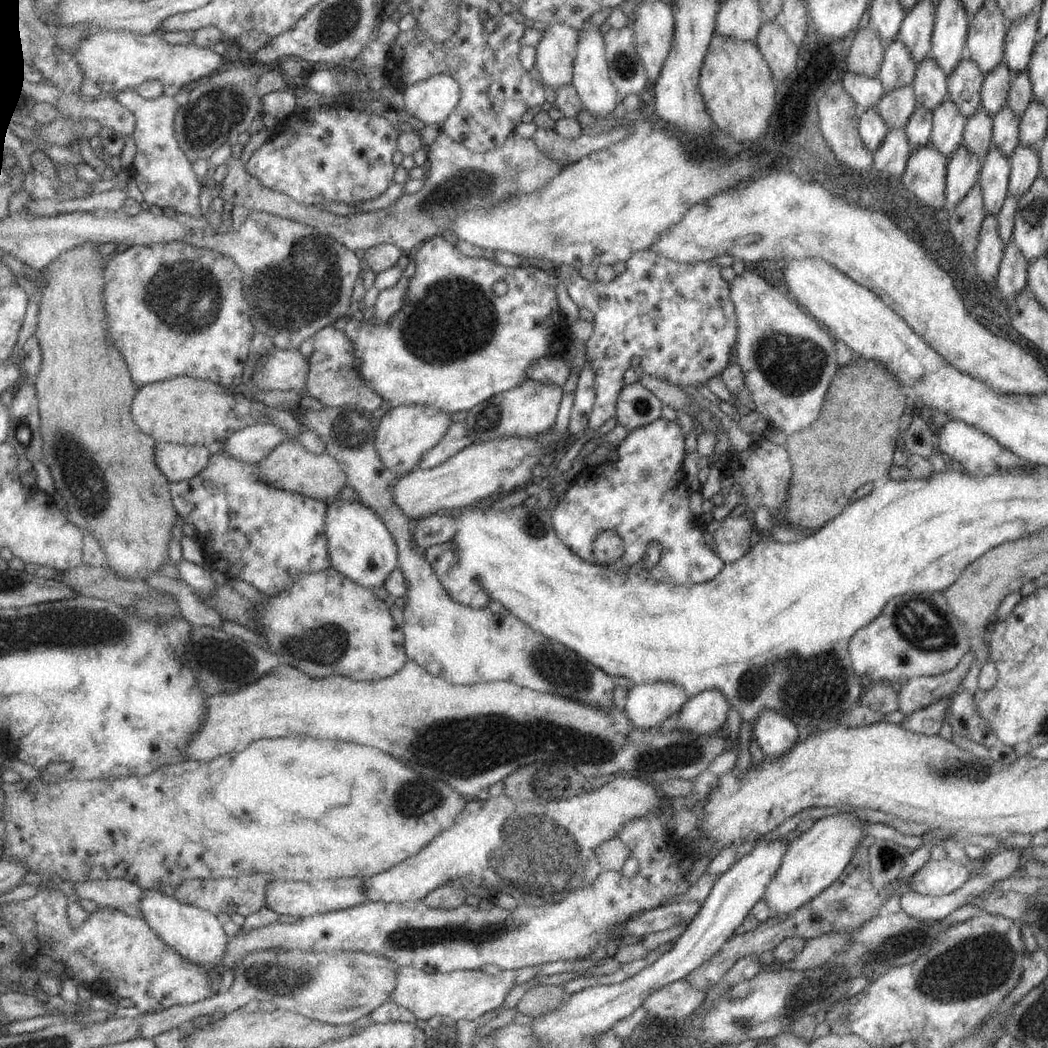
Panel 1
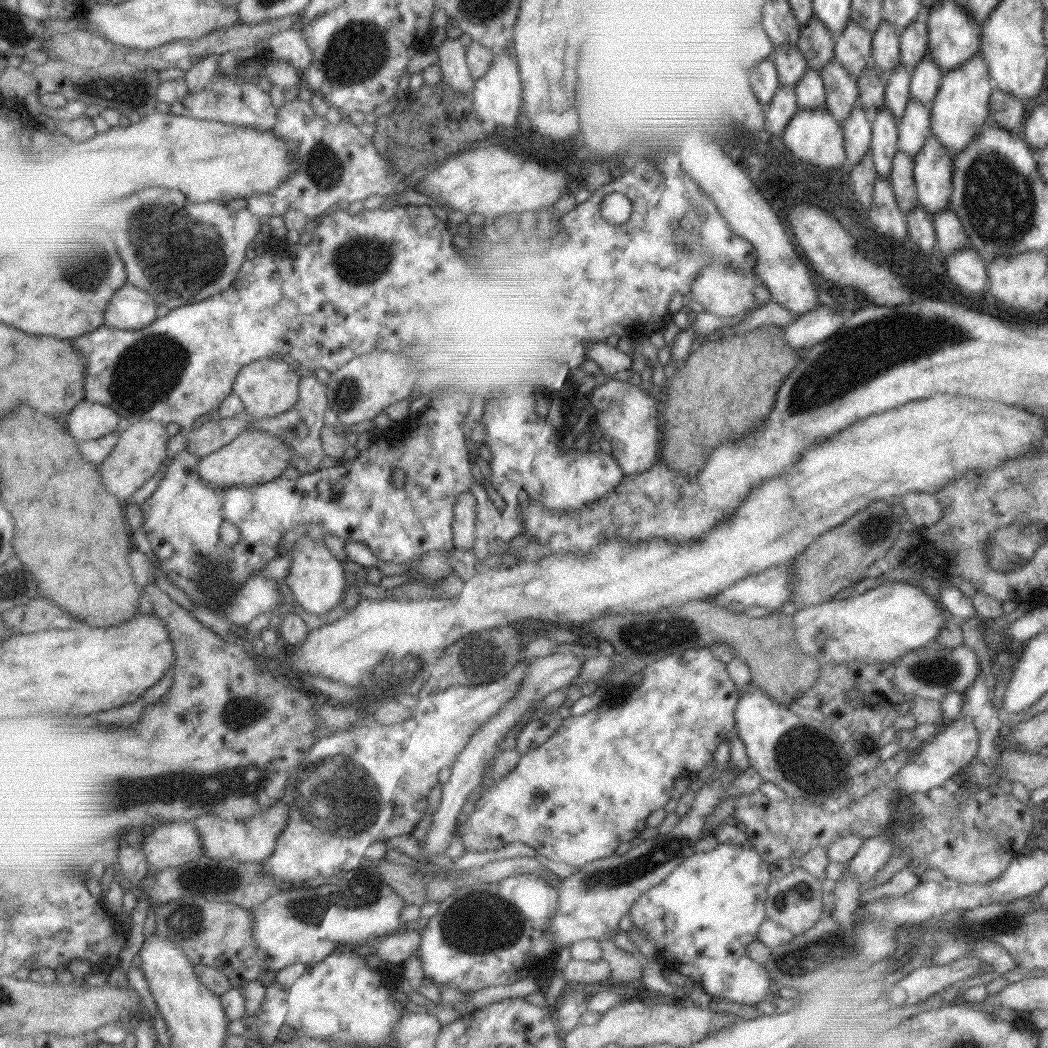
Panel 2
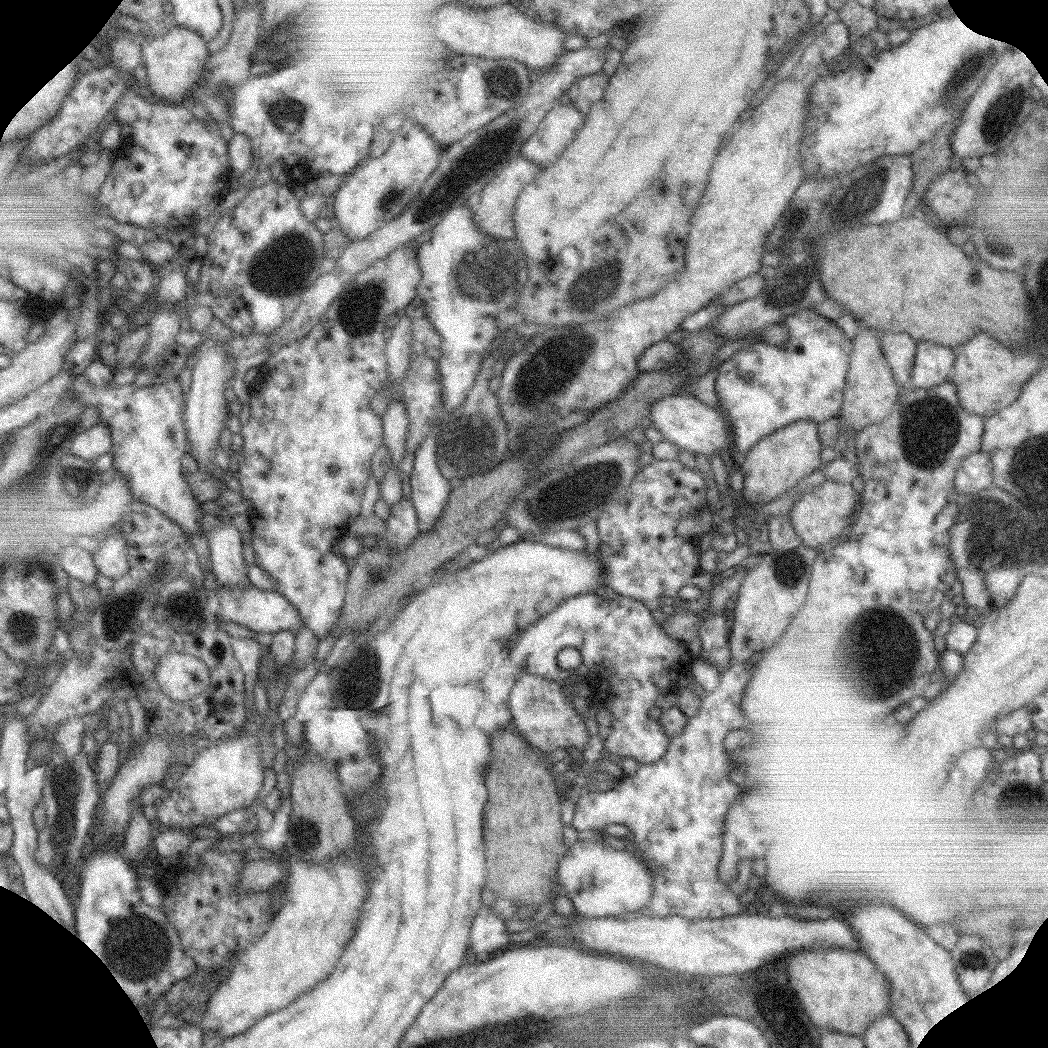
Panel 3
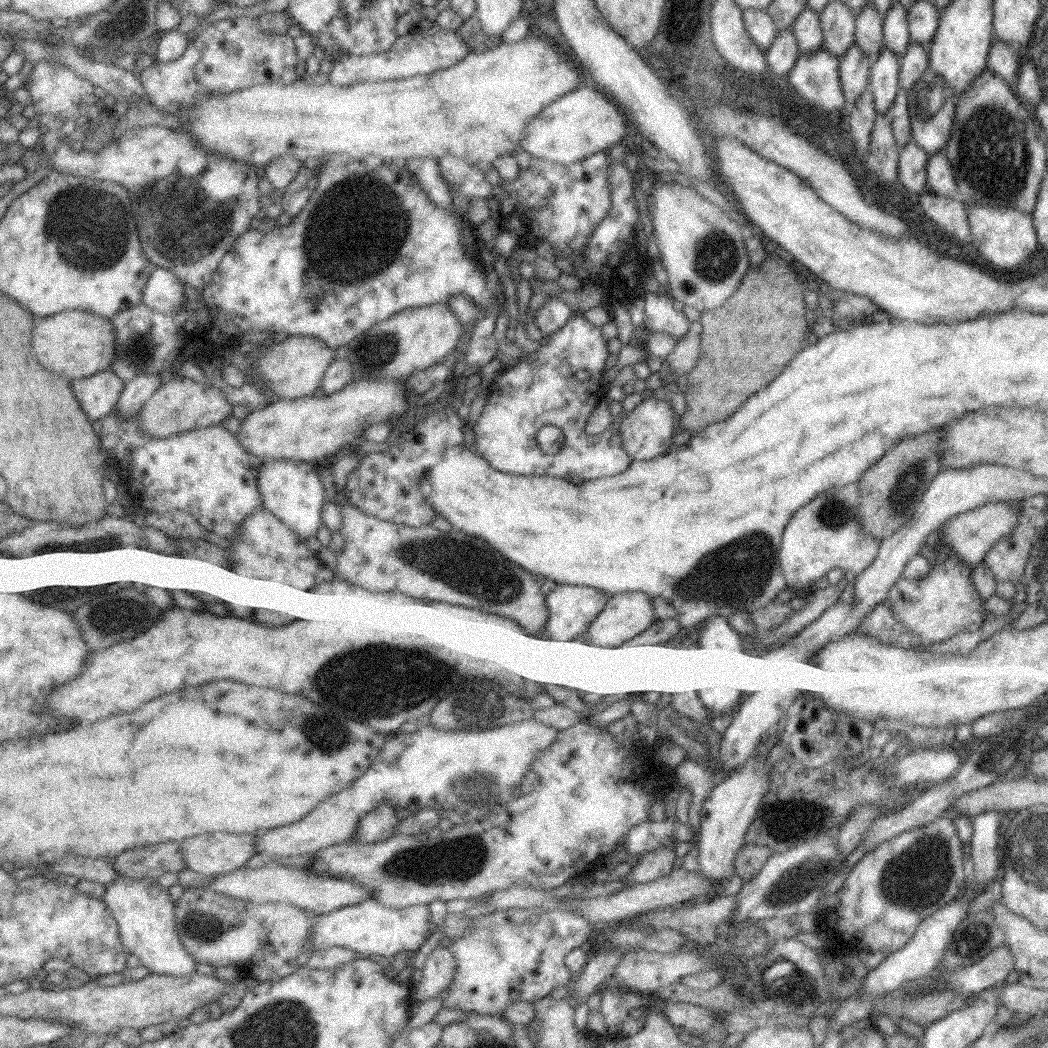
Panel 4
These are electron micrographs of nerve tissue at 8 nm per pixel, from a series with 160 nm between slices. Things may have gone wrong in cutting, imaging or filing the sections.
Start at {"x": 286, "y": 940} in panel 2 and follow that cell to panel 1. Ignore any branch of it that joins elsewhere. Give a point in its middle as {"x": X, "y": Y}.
{"x": 463, "y": 995}

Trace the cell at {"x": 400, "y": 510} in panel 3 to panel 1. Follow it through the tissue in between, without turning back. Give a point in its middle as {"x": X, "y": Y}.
{"x": 705, "y": 714}

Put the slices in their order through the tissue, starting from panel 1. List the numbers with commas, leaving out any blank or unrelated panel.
1, 4, 3, 2

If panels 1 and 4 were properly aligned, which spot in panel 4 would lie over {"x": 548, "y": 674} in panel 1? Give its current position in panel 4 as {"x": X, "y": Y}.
{"x": 475, "y": 581}

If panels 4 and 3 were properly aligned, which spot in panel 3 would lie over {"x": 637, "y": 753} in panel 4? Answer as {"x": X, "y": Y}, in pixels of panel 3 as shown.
{"x": 314, "y": 516}

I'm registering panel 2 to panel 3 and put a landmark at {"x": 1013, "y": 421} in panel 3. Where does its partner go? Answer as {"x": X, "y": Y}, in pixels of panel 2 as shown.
{"x": 74, "y": 319}

